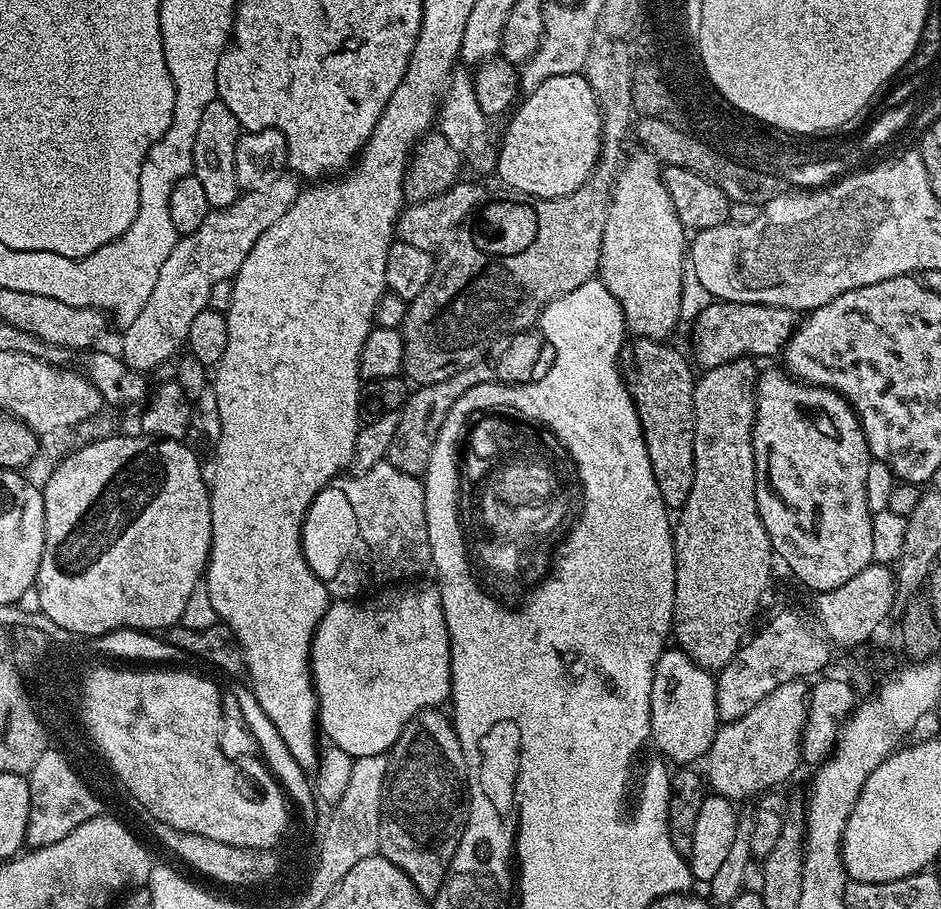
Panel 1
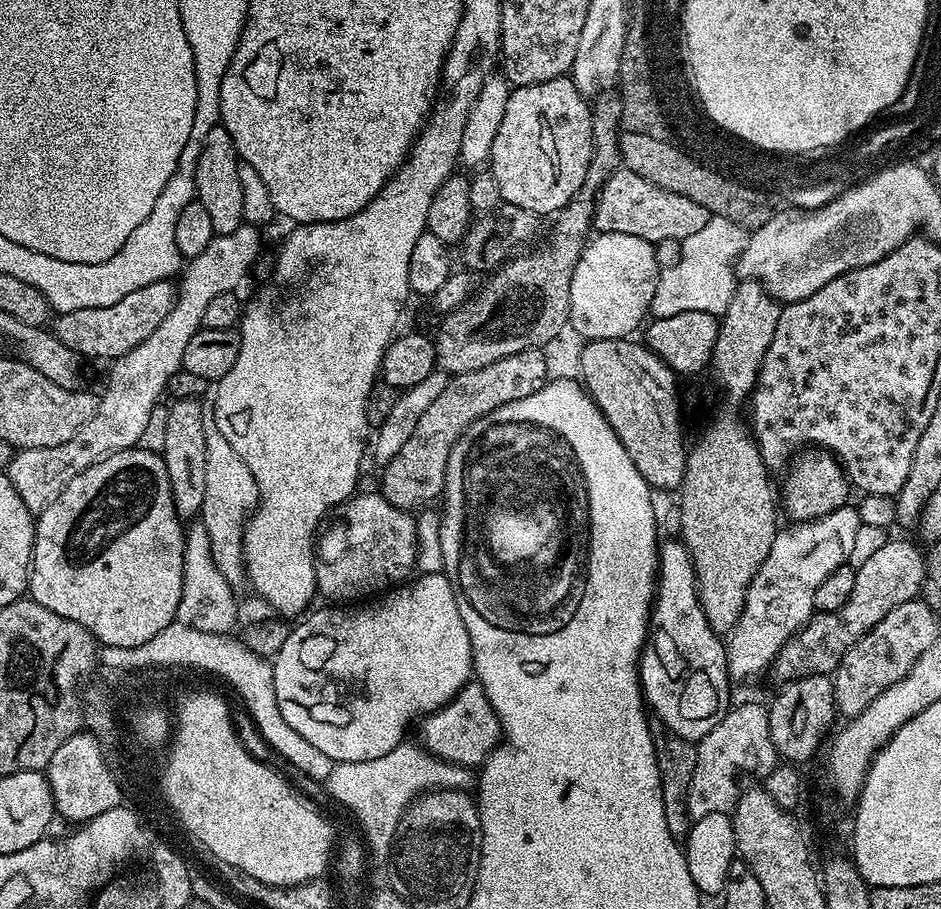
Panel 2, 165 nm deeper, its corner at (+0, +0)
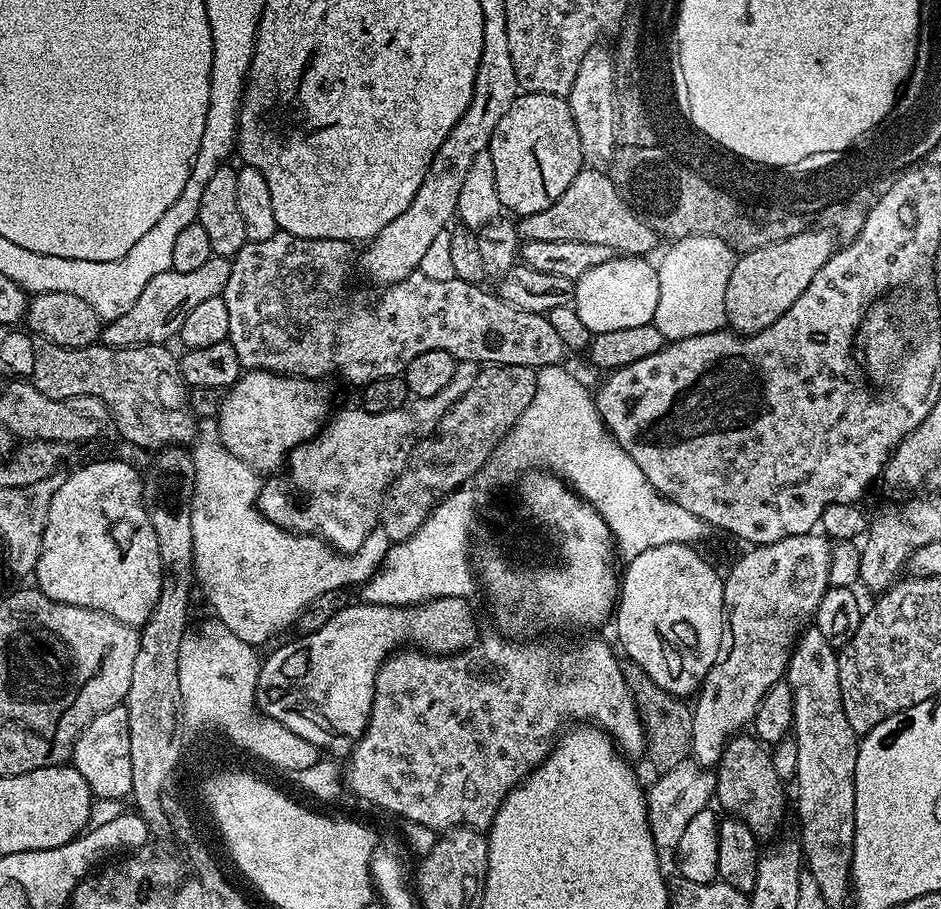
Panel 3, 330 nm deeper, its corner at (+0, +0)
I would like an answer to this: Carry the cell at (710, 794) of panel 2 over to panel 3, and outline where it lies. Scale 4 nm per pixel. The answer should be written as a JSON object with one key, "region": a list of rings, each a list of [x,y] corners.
{"region":[[[685,762],[674,766],[674,770],[661,772],[655,777],[652,789],[647,789],[648,825],[657,849],[674,850],[686,826],[704,808],[713,803],[716,795],[716,778],[711,771],[701,770],[695,763]]]}

